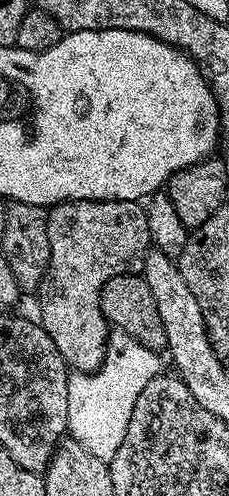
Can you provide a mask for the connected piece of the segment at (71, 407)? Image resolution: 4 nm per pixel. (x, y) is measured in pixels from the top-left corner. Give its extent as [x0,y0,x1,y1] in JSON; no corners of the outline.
[67,331,163,461]

